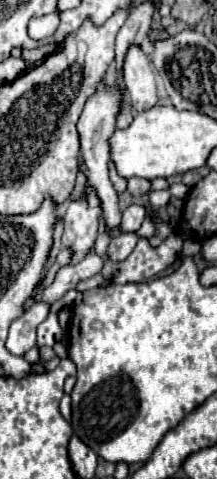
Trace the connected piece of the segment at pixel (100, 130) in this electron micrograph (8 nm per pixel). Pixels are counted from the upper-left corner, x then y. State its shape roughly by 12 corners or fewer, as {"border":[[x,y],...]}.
{"border":[[98,89],[78,121],[88,181],[118,233],[120,209],[108,179],[108,139],[124,91]]}

